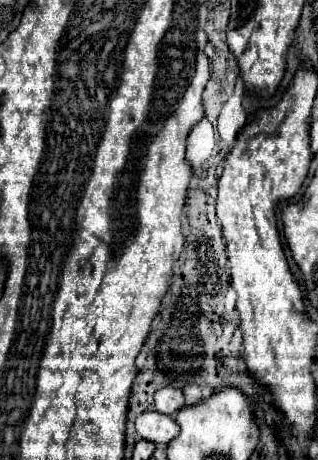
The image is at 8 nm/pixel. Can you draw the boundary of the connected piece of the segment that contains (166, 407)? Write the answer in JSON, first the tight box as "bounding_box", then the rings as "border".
{"bounding_box":[155,386,185,416],"border":[[[167,386],[163,390],[157,390],[157,394],[155,394],[155,410],[157,412],[171,416],[171,414],[179,412],[183,406],[185,406],[185,398],[179,388]]]}

